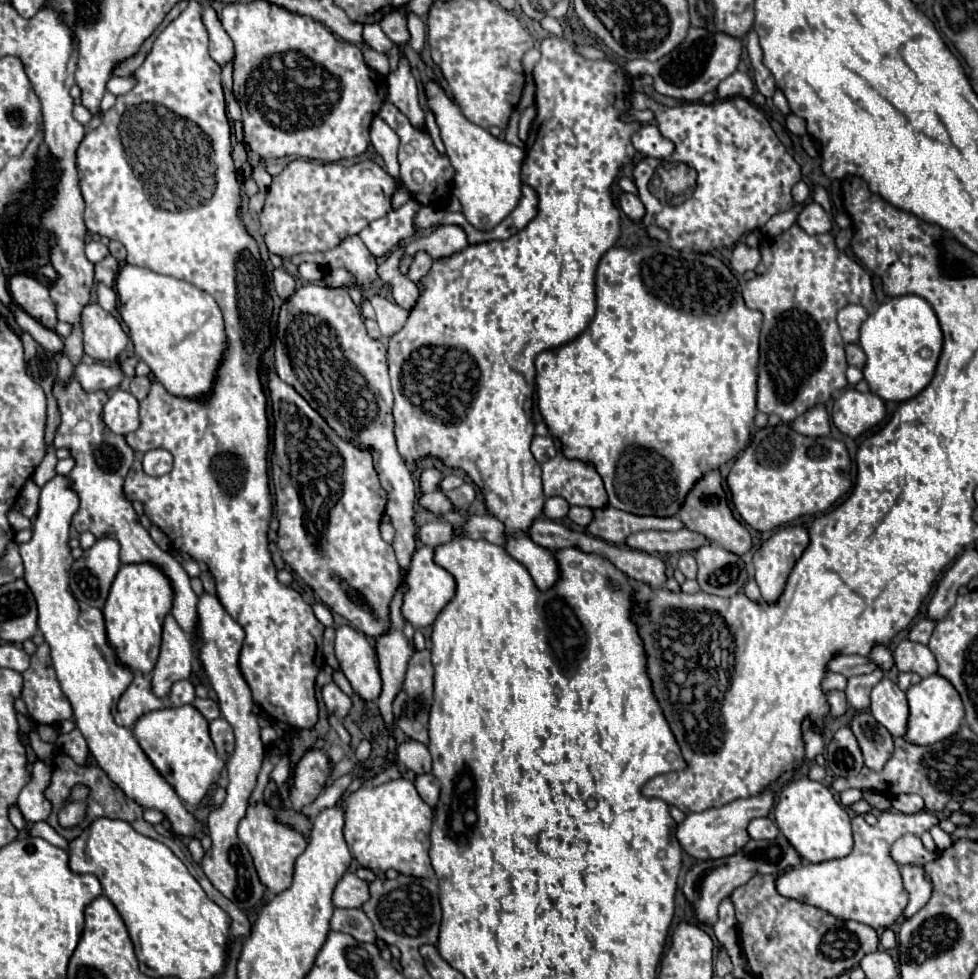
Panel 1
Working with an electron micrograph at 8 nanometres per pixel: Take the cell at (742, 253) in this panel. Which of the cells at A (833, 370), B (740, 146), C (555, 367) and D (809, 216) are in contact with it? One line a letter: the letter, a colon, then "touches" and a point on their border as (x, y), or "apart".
A: touches (760, 254)
B: touches (734, 244)
C: touches (731, 269)
D: apart

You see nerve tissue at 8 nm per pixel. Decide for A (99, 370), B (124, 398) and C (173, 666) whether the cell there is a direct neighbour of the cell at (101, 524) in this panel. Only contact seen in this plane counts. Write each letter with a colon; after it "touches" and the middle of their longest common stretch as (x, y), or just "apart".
A: touches (88, 390)
B: touches (104, 422)
C: touches (181, 626)

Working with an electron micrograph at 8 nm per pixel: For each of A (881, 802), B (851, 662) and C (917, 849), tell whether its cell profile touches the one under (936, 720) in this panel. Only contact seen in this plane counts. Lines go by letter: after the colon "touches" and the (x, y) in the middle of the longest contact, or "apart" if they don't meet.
A: apart
B: apart
C: apart

